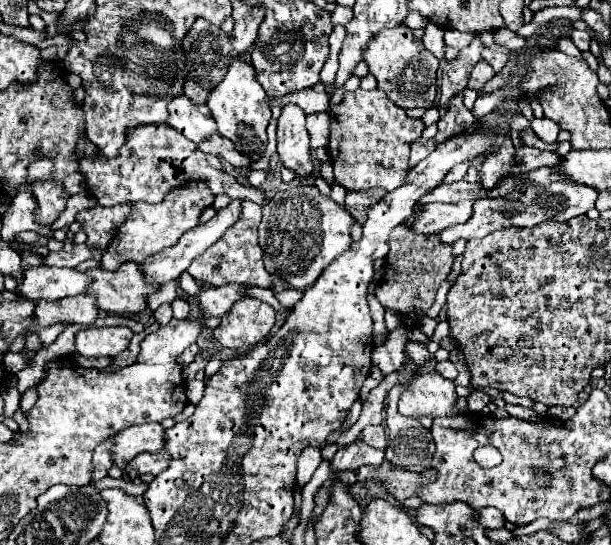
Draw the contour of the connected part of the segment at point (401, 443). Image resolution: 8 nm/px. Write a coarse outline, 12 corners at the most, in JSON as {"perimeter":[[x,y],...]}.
{"perimeter":[[407,386],[387,396],[385,458],[409,472],[431,466],[435,440],[397,412]]}

